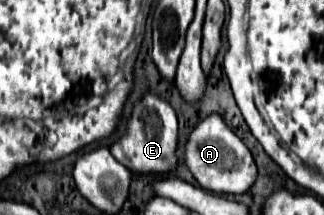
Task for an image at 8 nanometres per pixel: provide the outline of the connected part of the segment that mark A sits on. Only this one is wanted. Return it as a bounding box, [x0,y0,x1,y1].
[183,114,257,194]

